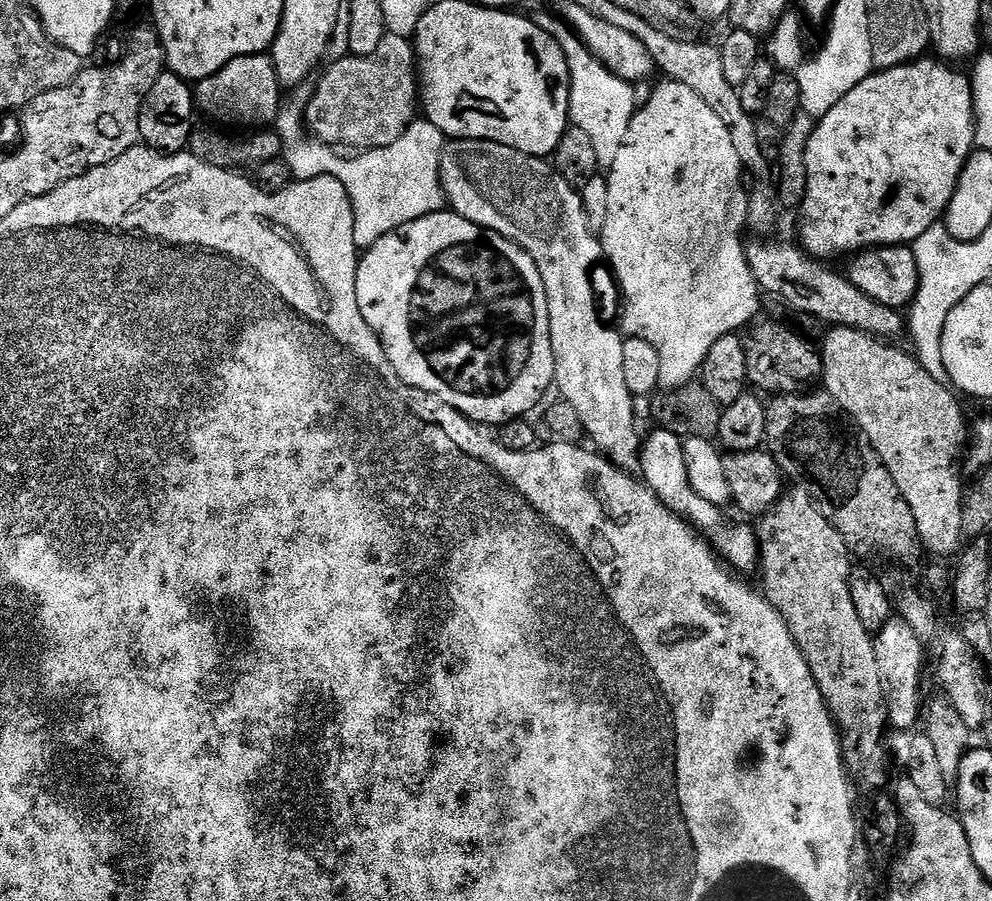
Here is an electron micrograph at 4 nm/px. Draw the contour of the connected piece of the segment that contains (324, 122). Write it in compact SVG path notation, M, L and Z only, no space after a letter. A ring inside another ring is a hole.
M386 34L374 54L348 54L335 63L321 78L308 108L306 104L306 124L316 131L315 139L329 146L353 144L356 150L397 144L418 116L418 61L413 41Z

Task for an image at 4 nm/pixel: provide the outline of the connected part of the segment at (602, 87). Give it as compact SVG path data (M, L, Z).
M546 12L533 13L532 19L539 29L546 30L560 43L560 48L567 56L567 68L571 76L571 106L569 119L578 129L585 131L595 147L599 169L607 170L618 158L618 151L629 129L629 122L638 106L634 94L635 88L629 81L610 71L580 40L576 33L561 20L555 20Z

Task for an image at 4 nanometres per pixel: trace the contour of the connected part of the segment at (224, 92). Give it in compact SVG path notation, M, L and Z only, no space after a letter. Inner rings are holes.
M271 55L239 56L222 70L199 81L194 88L194 100L208 112L229 112L248 124L264 126L267 120L275 121L282 107L280 79Z

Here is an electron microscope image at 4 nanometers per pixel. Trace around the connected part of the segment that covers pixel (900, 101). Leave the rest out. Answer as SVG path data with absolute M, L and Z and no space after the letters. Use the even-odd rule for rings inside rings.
M939 58L928 59L913 60L911 64L903 64L897 68L885 68L867 76L861 84L854 86L854 90L850 90L850 94L846 94L846 98L842 98L842 102L838 102L838 106L834 106L834 110L830 110L825 116L815 121L804 155L806 198L798 209L801 240L799 243L809 256L821 262L828 262L831 256L840 256L843 252L856 254L869 248L908 246L922 234L926 234L926 230L933 228L945 215L948 203L958 186L964 163L974 151L976 120L975 110L972 108L972 81L967 71L959 72L956 69L959 67Z

